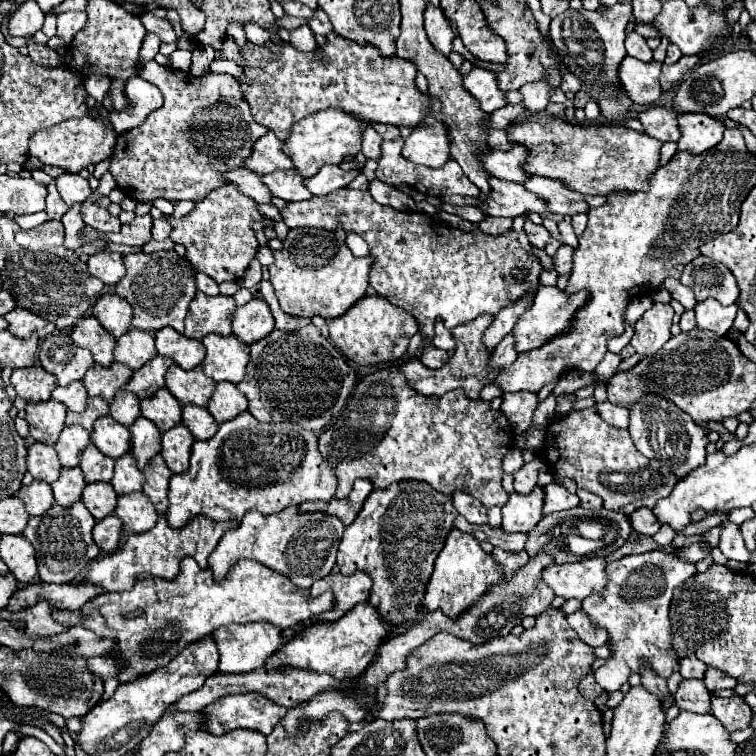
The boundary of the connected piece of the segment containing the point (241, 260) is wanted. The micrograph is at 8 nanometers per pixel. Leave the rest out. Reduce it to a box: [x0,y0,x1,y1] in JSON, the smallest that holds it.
[167,185,263,281]

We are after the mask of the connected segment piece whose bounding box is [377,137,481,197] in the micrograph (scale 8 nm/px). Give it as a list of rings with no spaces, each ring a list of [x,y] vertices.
[[[403,137],[393,139],[393,141],[383,141],[381,143],[381,159],[379,159],[379,167],[377,167],[377,179],[399,187],[399,185],[407,185],[413,187],[415,191],[423,193],[423,195],[433,195],[433,197],[449,197],[449,195],[463,195],[463,197],[479,197],[481,191],[467,179],[467,175],[463,173],[463,169],[459,169],[459,165],[455,165],[455,161],[447,161],[443,167],[439,169],[431,169],[431,167],[423,167],[423,165],[415,165],[411,161],[407,161],[401,155],[401,147],[403,147]]]

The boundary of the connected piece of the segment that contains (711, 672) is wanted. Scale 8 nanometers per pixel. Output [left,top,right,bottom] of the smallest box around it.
[705,669,737,691]

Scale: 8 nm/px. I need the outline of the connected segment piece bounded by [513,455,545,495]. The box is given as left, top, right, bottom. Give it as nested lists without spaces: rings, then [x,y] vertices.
[[[535,455],[529,463],[525,463],[519,471],[513,473],[515,477],[515,491],[521,495],[527,495],[537,485],[537,473],[545,467],[545,459],[541,455]]]

